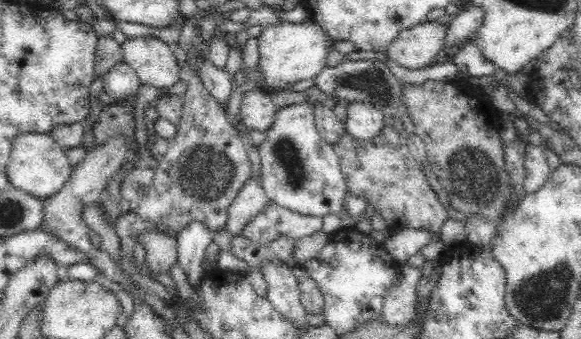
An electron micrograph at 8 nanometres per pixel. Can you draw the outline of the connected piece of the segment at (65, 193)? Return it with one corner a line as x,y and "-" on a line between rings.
113,137
106,140
103,144
95,145
94,148
86,152
85,158
76,167
72,168
72,174
69,180
63,184
59,192
43,200
41,210
42,220
40,228
49,232
51,236
65,241
71,248
85,252
89,255
89,262
97,268
98,272
119,283
125,290
133,292
136,289
135,283
130,276
121,270
118,262
110,257
106,250
97,249
95,244
89,241
89,228
82,217
84,206
91,203
97,203
101,200
101,192
105,190
107,182
118,174
124,165
135,158
135,151
131,147
131,139
127,137

